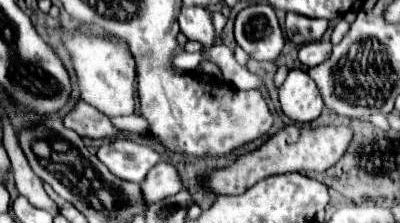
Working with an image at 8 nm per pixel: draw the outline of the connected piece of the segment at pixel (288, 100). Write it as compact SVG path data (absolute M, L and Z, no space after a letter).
M292 69L288 73L286 81L278 89L278 101L282 113L296 123L310 123L318 119L324 109L316 83L300 69Z

